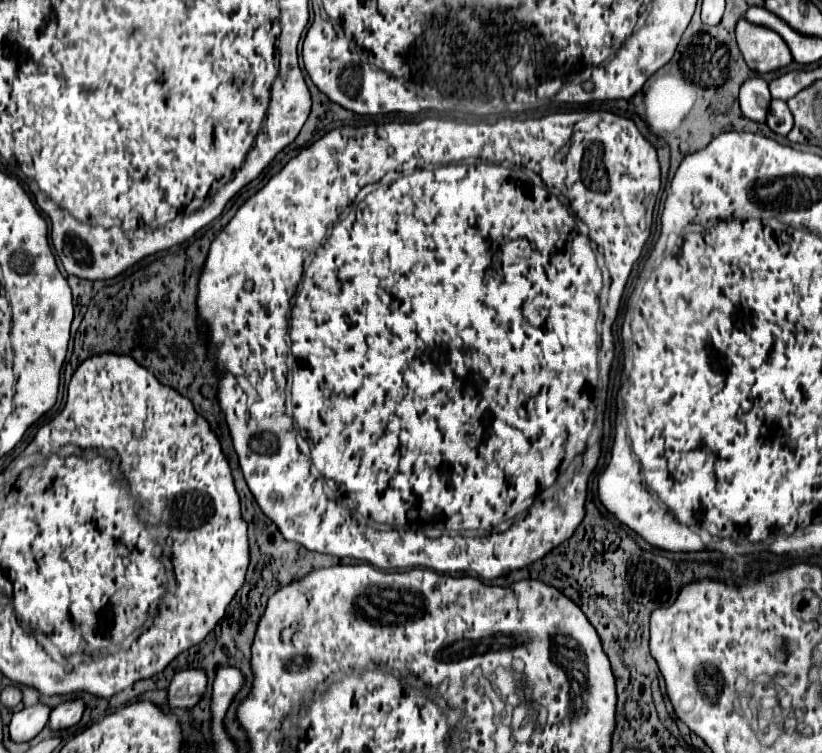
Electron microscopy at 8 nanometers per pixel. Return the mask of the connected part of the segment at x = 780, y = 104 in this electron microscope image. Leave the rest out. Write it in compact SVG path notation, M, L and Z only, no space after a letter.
M772 100L770 110L766 116L766 124L772 132L786 136L792 130L792 114L788 110L788 104L784 100Z

